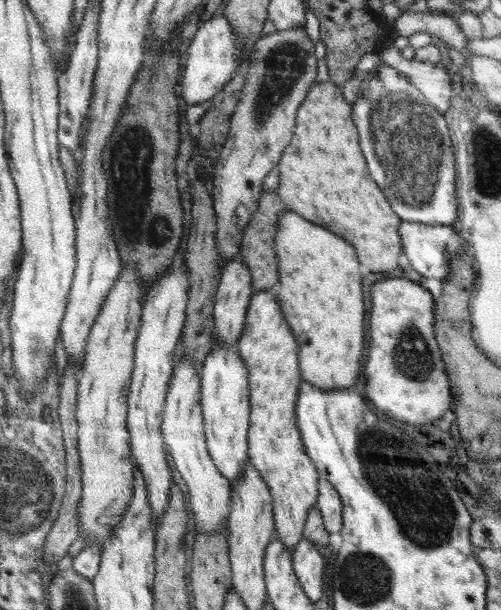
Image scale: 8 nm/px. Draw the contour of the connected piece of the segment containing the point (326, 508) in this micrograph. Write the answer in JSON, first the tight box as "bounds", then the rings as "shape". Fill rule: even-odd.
{"bounds":[315,479,343,532],"shape":[[[319,479],[319,491],[315,507],[320,511],[324,527],[330,532],[340,532],[342,527],[343,503],[334,486],[328,481]]]}

